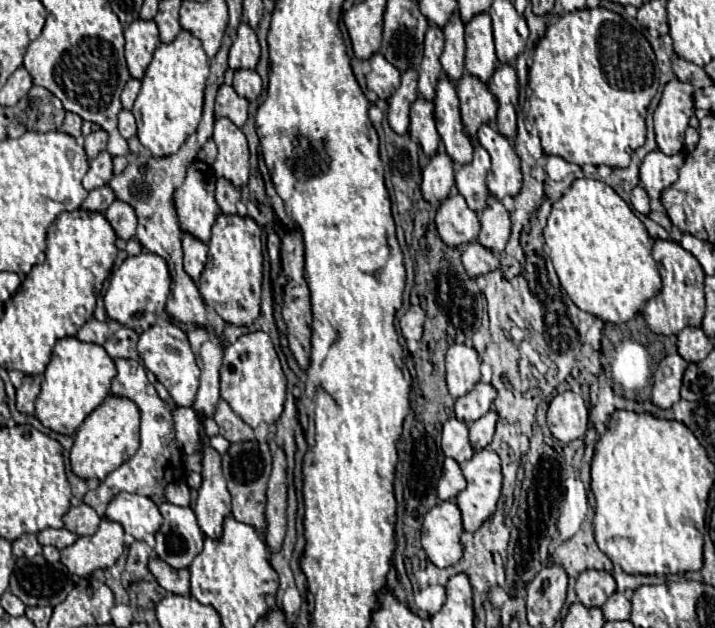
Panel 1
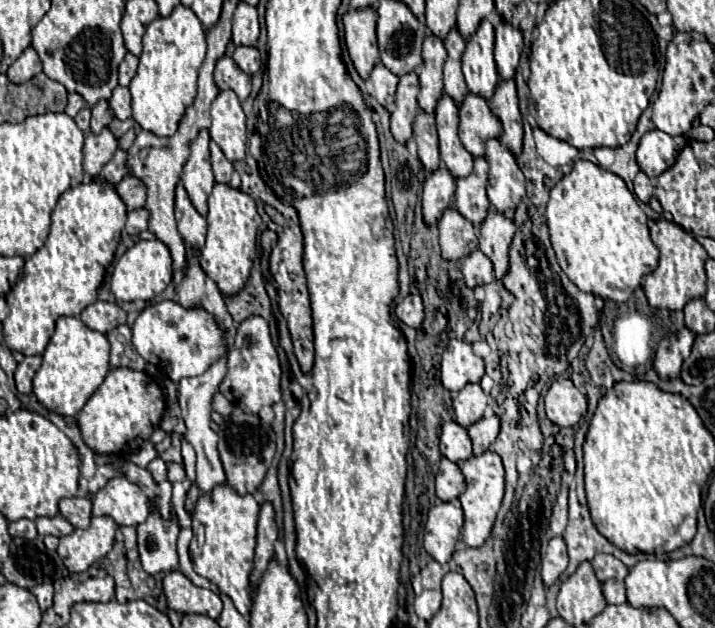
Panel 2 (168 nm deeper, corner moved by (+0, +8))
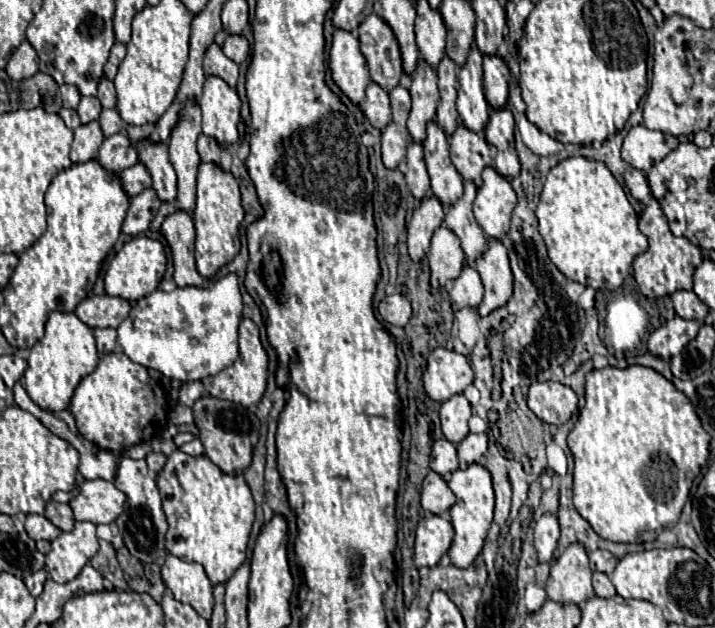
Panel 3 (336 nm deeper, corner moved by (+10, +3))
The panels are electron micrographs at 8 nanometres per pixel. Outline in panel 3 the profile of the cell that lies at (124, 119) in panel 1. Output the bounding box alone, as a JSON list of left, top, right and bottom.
[96,77,116,109]

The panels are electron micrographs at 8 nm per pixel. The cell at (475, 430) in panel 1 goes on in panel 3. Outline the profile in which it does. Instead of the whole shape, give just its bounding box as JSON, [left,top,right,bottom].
[456,433,488,469]

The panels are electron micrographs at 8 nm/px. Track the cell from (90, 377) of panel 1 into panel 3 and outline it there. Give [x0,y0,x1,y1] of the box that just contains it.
[24,311,98,411]

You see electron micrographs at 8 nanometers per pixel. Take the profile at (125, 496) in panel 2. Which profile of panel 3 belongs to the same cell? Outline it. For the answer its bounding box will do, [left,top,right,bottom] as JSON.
[68,479,124,523]

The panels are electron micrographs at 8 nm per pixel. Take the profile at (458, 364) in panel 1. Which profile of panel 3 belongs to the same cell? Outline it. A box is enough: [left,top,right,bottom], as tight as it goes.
[422,347,474,403]

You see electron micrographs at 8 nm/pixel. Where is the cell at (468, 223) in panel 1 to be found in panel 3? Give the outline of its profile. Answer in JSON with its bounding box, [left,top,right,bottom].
[428,229,464,287]

